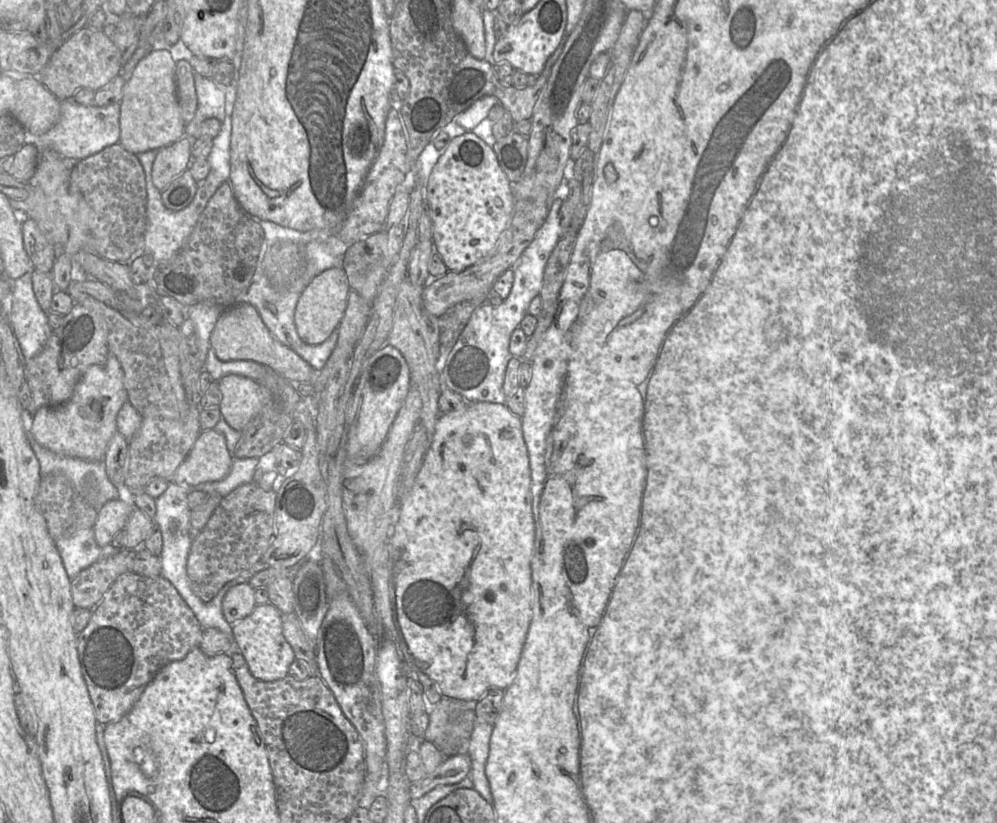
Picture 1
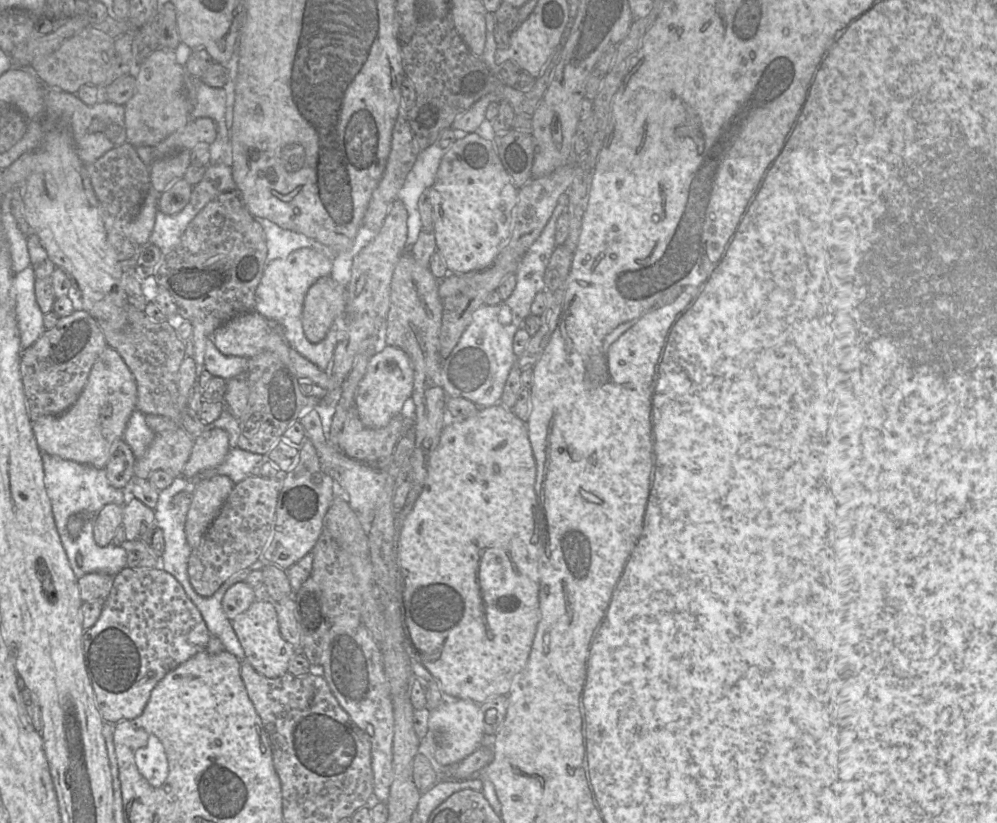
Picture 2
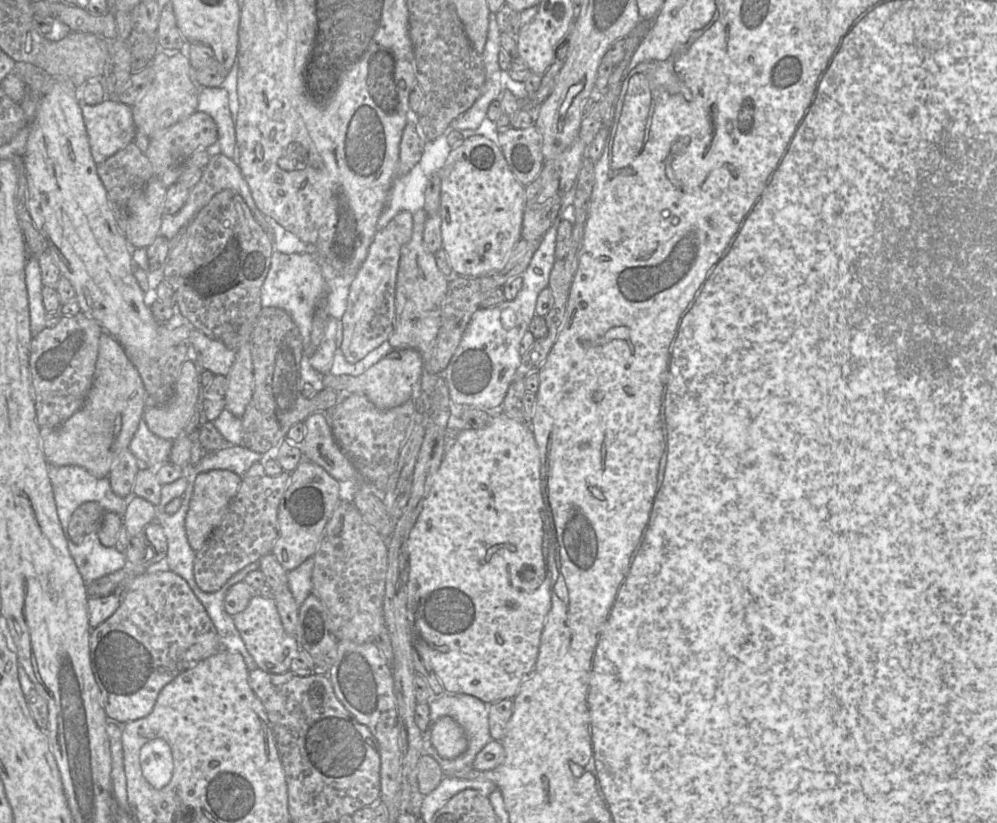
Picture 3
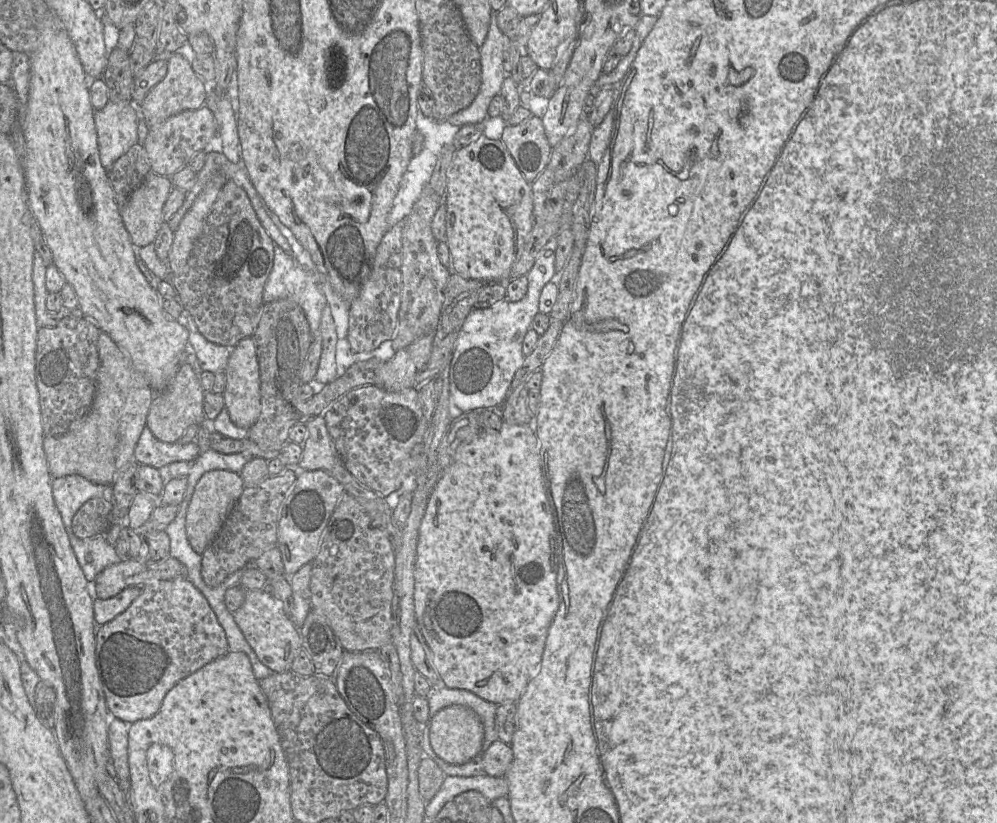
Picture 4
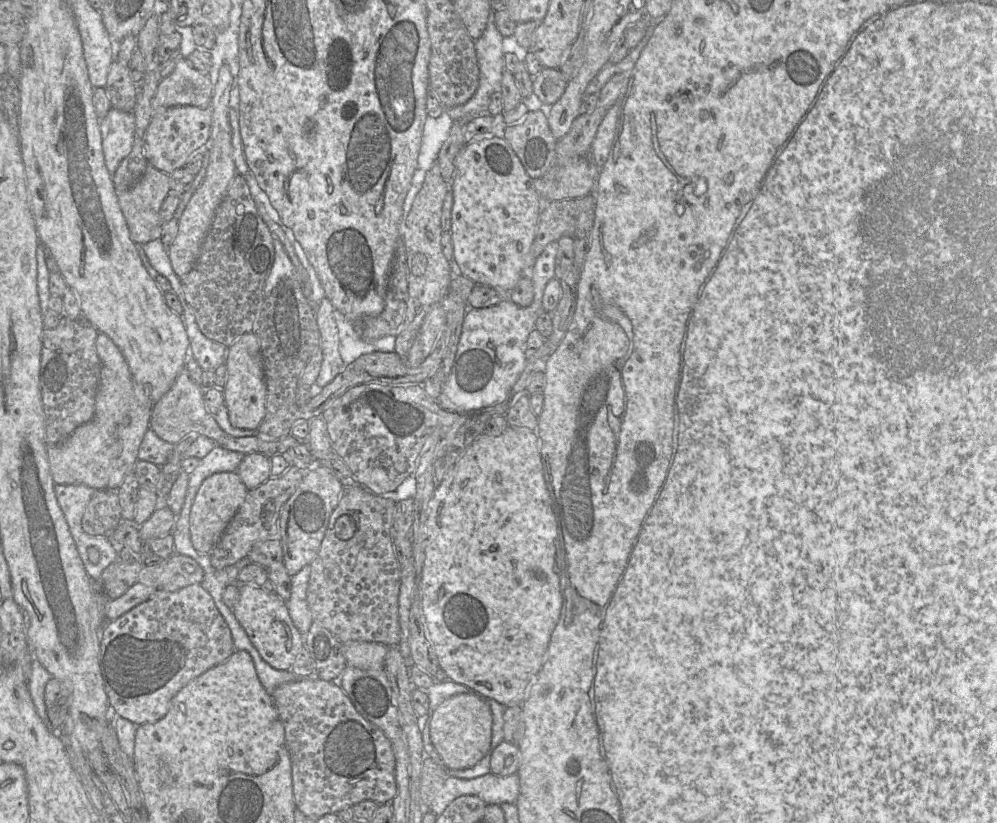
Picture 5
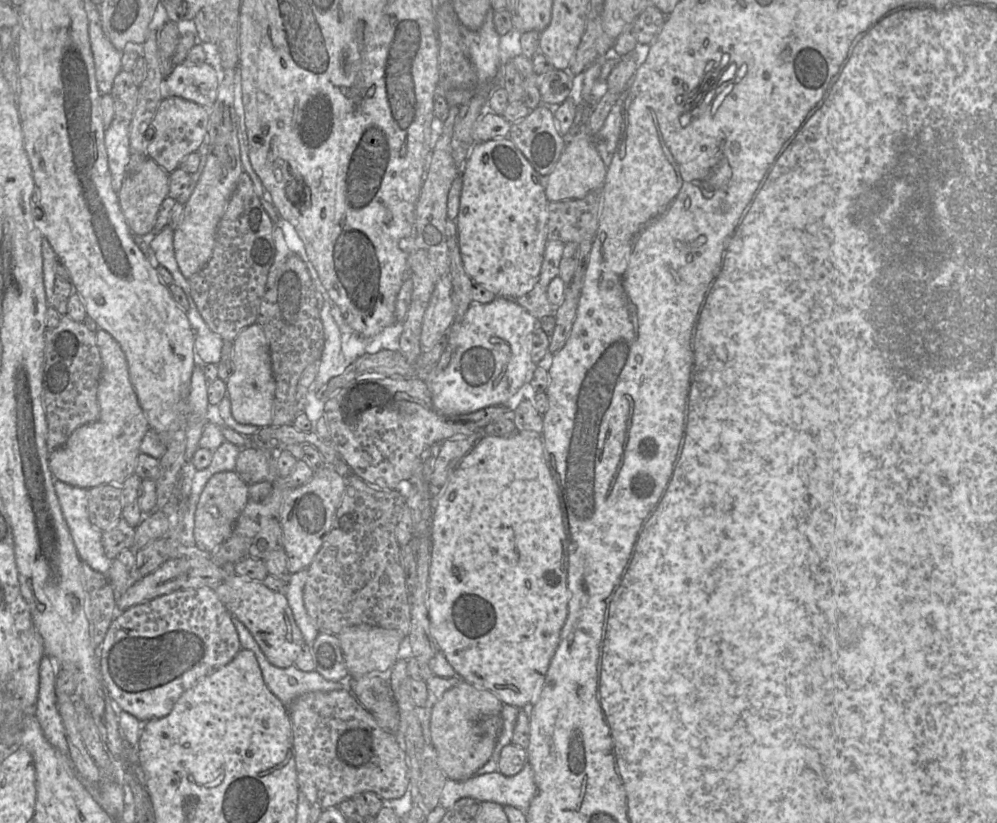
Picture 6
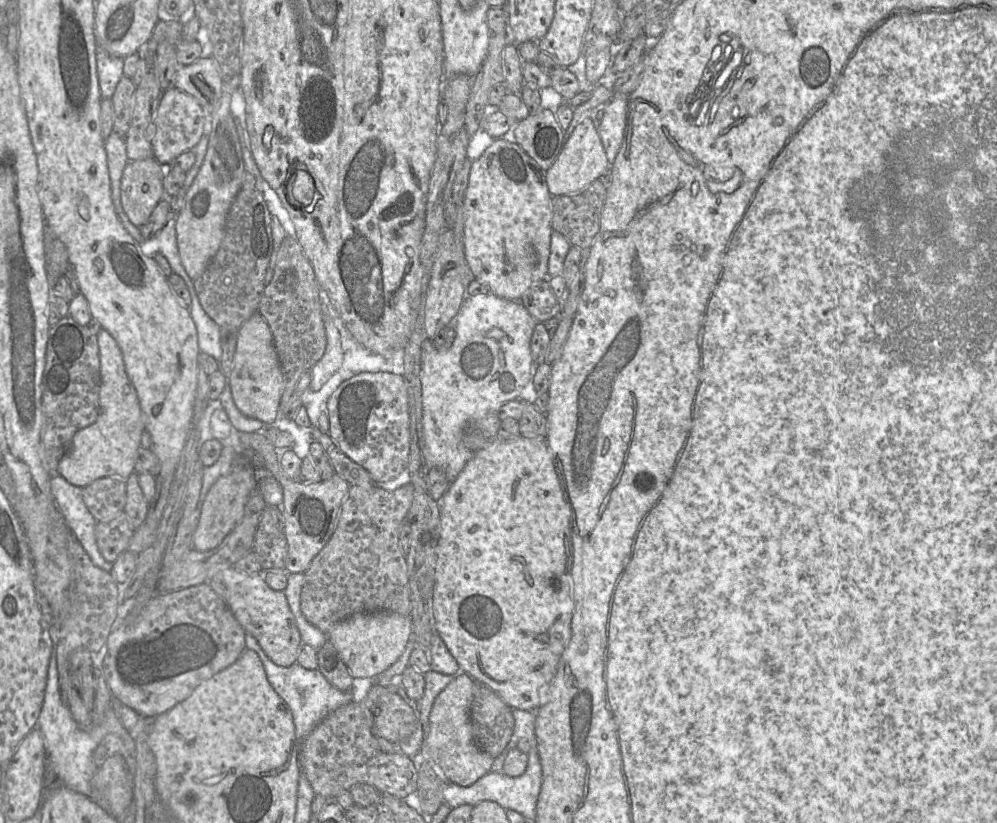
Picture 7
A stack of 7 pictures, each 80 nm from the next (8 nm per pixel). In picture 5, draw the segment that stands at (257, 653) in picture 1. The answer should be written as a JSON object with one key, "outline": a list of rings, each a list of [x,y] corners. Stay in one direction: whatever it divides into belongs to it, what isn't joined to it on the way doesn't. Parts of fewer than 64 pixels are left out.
{"outline":[[[251,584],[239,585],[239,600],[231,609],[236,619],[266,663],[276,670],[291,670],[297,655],[304,648],[304,637],[291,620],[287,602],[276,593],[266,592],[262,587]]]}

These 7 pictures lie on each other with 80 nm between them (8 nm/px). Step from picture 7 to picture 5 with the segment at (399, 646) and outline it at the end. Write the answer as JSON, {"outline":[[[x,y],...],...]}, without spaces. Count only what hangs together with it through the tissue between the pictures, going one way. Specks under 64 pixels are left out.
{"outline":[[[349,641],[343,644],[348,666],[363,670],[384,668],[388,649],[388,646],[375,642]]]}

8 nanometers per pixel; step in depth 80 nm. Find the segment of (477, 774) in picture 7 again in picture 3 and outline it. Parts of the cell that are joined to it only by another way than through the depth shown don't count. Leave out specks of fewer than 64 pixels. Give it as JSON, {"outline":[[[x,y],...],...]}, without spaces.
{"outline":[[[443,716],[431,725],[430,740],[437,753],[445,759],[459,757],[468,747],[462,727],[449,716]]]}

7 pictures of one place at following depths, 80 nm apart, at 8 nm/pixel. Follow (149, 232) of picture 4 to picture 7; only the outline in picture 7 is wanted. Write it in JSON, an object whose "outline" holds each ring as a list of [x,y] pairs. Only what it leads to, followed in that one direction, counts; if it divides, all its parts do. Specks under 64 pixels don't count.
{"outline":[[[155,158],[129,161],[121,182],[121,202],[132,224],[140,228],[162,199],[166,168]]]}

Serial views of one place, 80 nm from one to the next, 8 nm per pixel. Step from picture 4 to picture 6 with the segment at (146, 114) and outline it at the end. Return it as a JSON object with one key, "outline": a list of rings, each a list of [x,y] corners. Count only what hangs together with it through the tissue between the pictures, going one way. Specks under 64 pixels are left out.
{"outline":[[[178,64],[164,79],[165,95],[173,95],[210,109],[216,99],[219,83],[213,67]]]}

